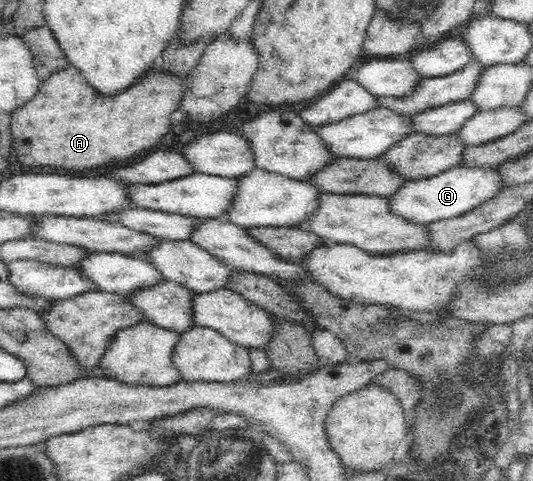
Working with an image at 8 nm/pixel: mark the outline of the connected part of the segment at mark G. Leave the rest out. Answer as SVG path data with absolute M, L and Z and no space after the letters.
M496 163L495 167L457 165L433 177L407 180L403 188L390 200L394 204L395 212L413 222L434 223L459 217L478 209L485 202L491 202L491 198L495 198L501 189L507 188L507 182L503 179L503 169L502 163Z

